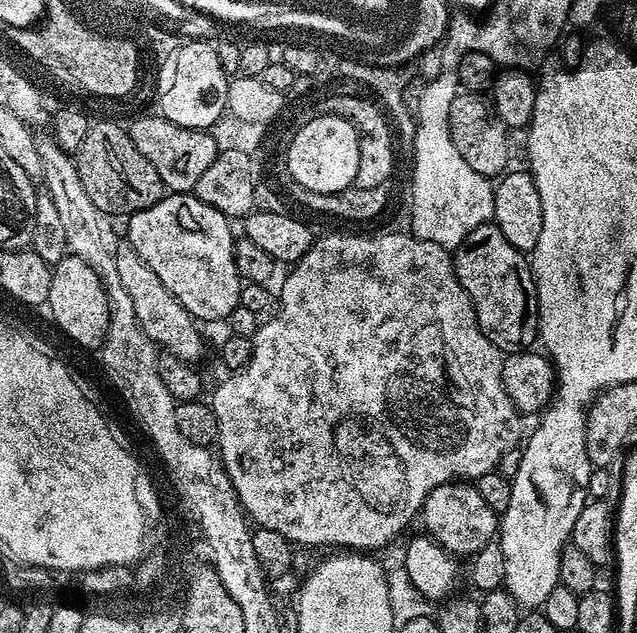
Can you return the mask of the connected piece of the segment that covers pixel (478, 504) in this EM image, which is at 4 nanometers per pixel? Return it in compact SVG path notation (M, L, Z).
M455 481L445 483L424 501L420 512L420 523L424 526L425 534L439 543L442 548L455 557L473 557L489 543L495 542L500 531L500 516L488 509L484 497L480 497L477 486L470 481Z

